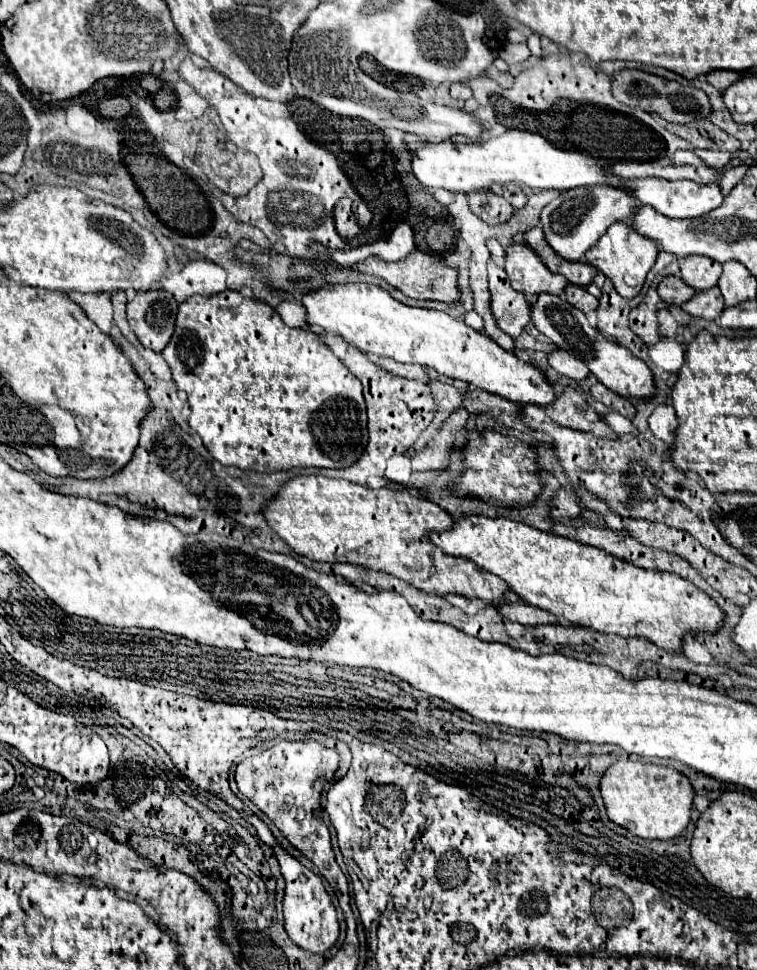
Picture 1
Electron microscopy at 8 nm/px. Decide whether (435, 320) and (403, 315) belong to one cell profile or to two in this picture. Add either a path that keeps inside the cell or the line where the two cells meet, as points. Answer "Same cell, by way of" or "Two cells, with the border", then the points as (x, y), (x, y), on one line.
Same cell, by way of (419, 323)

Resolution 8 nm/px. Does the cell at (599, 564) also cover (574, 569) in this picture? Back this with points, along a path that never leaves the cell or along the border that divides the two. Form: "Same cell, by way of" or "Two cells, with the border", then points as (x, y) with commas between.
Same cell, by way of (586, 569)

